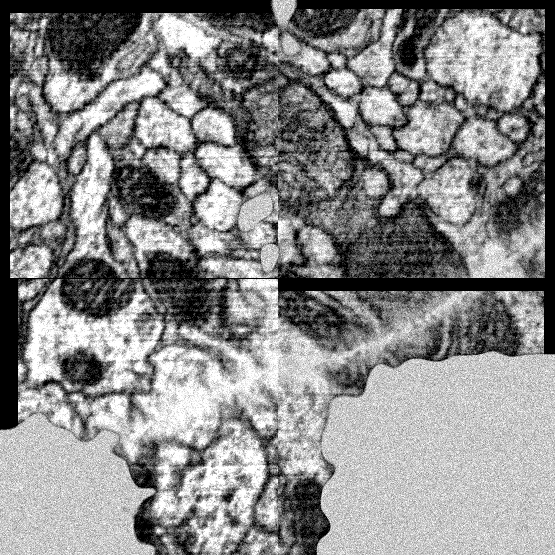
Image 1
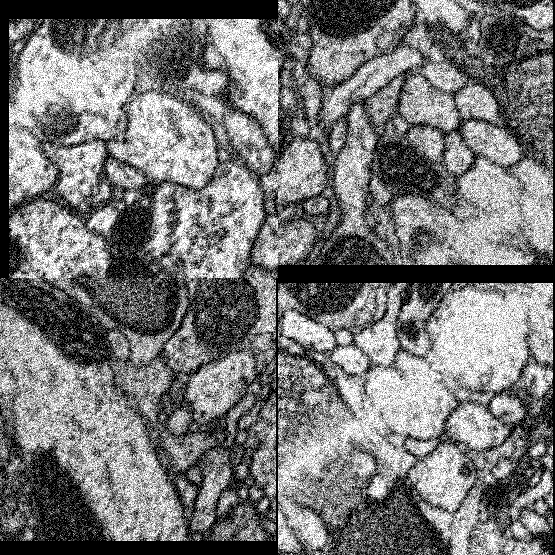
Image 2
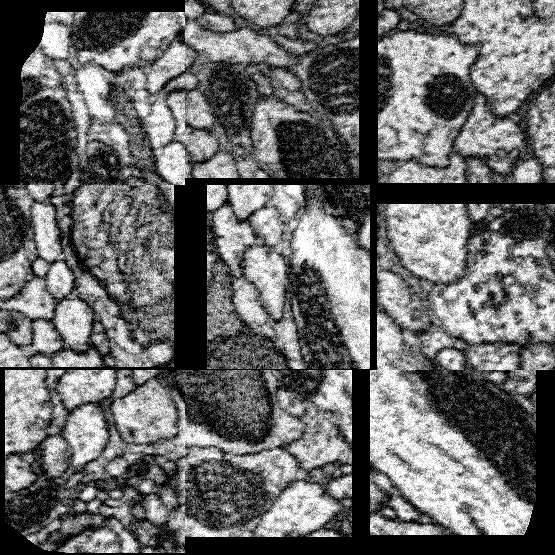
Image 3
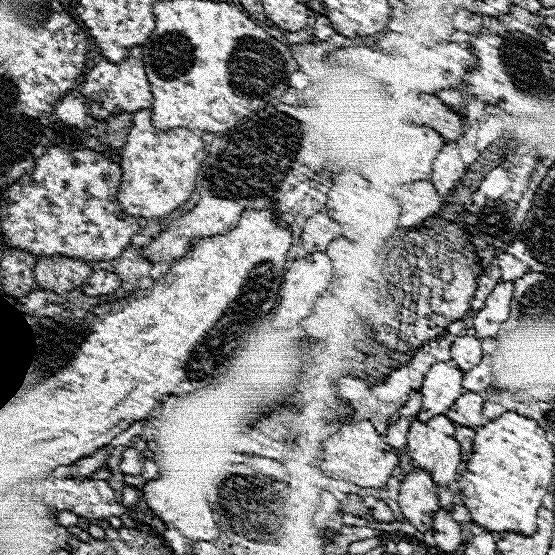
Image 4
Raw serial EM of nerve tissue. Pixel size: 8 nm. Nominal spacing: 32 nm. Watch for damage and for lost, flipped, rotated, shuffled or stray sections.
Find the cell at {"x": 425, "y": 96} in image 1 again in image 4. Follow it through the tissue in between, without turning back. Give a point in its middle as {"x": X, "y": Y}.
{"x": 465, "y": 437}

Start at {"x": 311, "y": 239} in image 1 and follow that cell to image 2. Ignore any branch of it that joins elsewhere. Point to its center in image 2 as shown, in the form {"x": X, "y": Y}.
{"x": 310, "y": 528}

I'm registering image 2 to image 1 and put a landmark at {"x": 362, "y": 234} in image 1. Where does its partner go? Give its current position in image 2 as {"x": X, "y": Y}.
{"x": 352, "y": 518}

